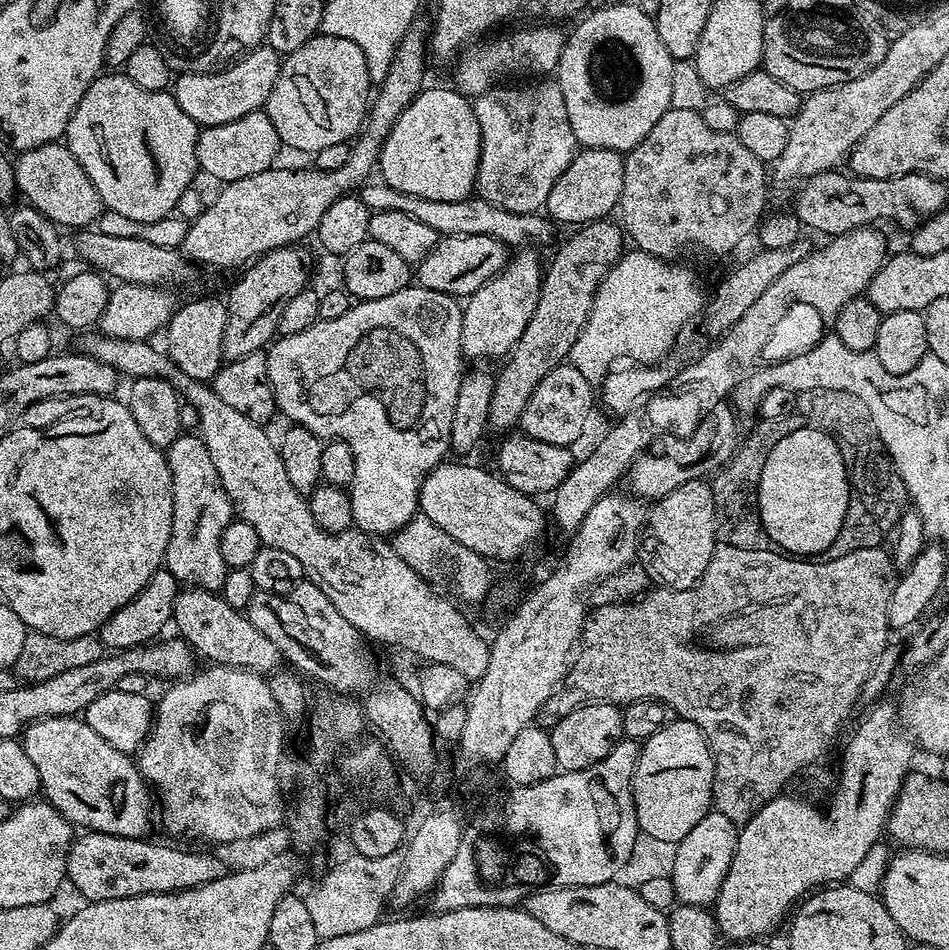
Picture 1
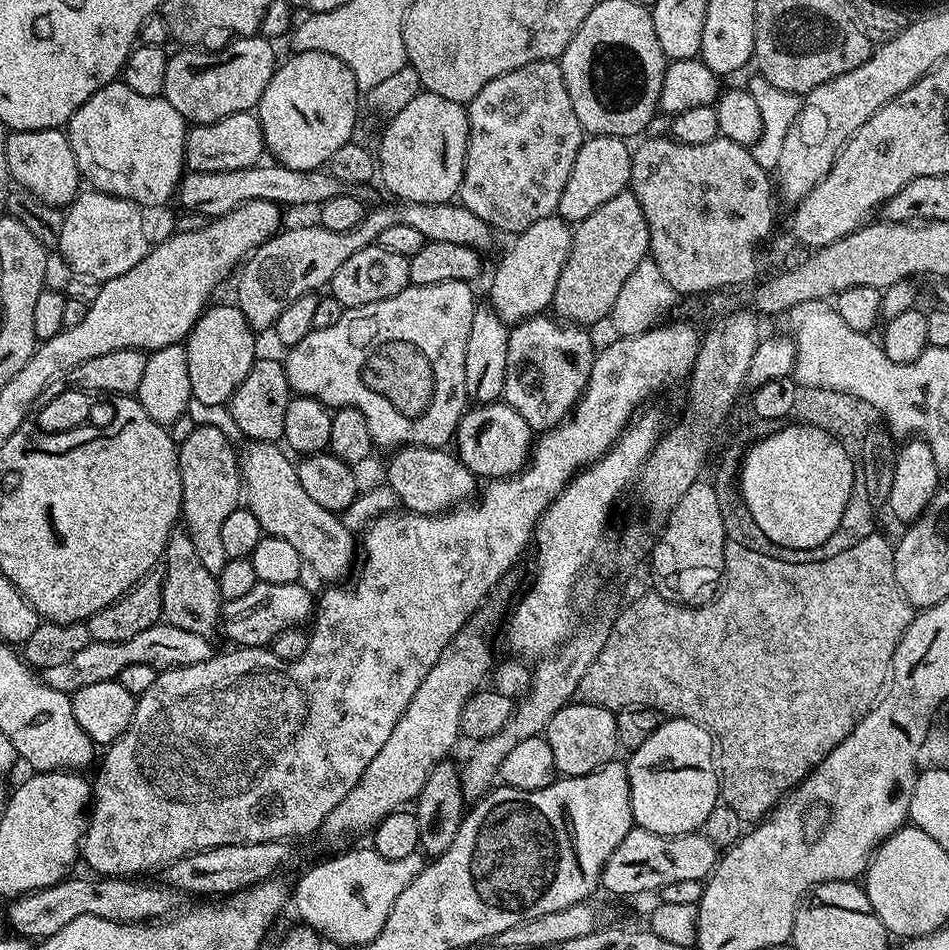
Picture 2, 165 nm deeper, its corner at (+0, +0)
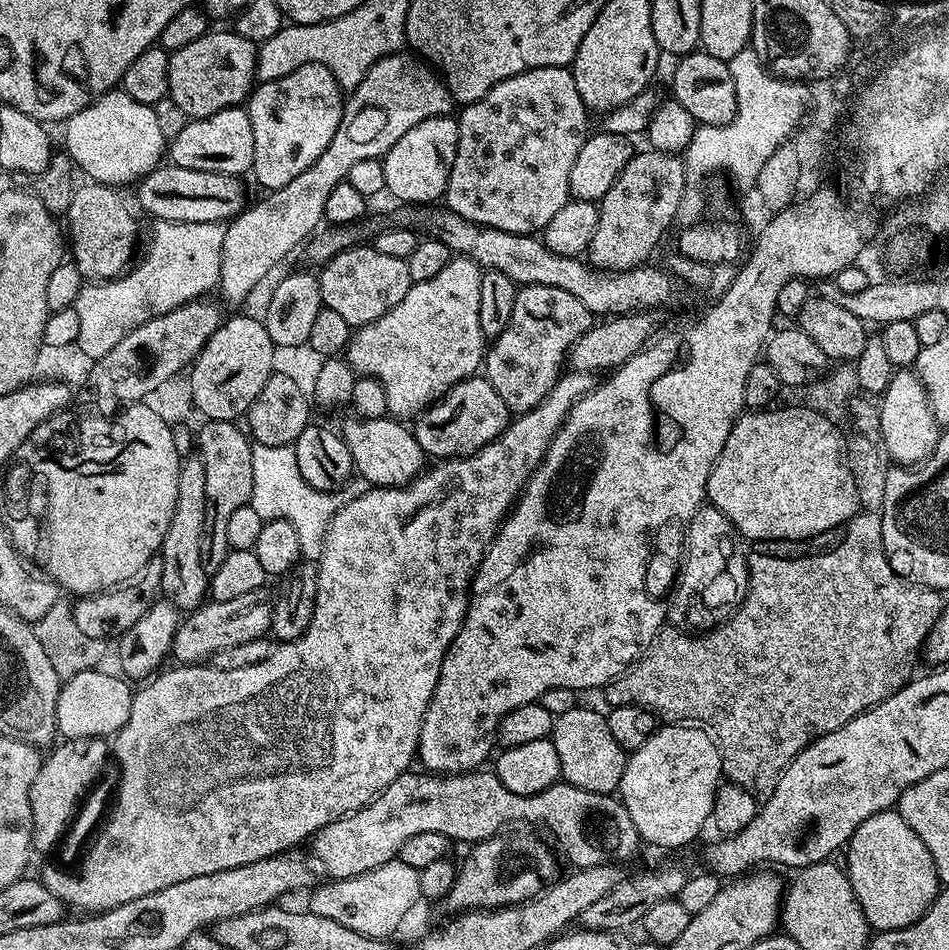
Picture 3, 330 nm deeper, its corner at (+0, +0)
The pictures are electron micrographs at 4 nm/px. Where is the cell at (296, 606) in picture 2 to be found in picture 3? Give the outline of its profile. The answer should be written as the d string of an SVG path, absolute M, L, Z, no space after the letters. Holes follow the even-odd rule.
M261 590L242 594L242 598L233 598L230 602L212 600L201 604L195 612L187 613L180 621L172 643L171 655L174 660L176 656L175 663L180 666L200 664L224 647L267 637L272 626L272 600L266 593L267 591Z

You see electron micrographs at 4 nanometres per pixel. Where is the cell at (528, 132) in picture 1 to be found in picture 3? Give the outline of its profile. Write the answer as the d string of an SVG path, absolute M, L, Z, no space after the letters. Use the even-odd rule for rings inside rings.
M567 67L535 68L534 70L526 70L522 74L514 74L495 84L486 95L478 98L478 102L465 104L459 111L458 150L454 154L454 166L450 170L448 185L443 194L446 206L462 218L475 224L485 224L488 228L497 228L503 232L513 232L523 236L543 233L550 218L554 218L554 214L558 214L558 210L562 210L562 206L566 206L569 202L570 170L574 166L574 158L578 158L578 150L582 150L585 140L590 135L590 127L588 128L590 109L582 102L582 94L578 94L578 86L574 86L571 71Z

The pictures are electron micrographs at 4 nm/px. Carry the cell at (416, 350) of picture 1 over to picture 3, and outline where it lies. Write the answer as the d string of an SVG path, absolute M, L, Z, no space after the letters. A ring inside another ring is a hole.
M456 256L434 278L413 283L406 298L382 318L353 331L346 359L353 372L373 376L383 384L393 417L419 416L458 382L481 371L486 355L486 337L478 322L481 271L474 261Z

